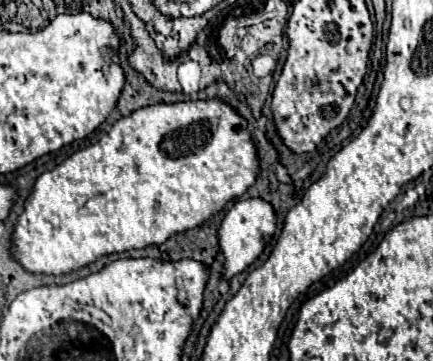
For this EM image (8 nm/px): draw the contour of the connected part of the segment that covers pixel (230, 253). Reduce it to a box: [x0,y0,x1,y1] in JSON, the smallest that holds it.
[218,198,276,278]

